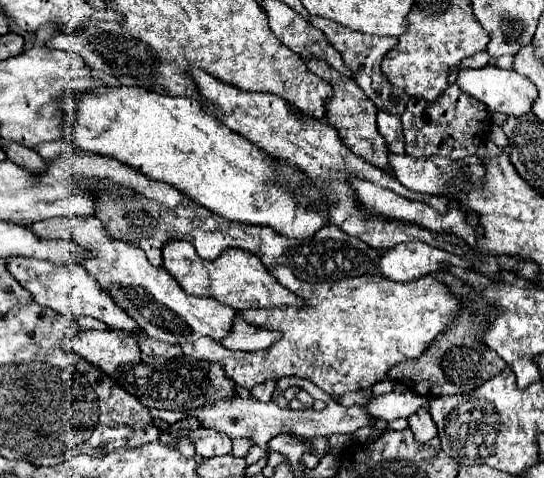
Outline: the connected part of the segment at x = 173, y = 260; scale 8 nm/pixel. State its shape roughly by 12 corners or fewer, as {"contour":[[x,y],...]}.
{"contour":[[163,246],[185,292],[233,310],[303,304],[245,250]]}

